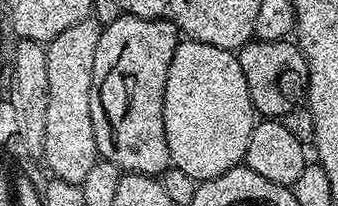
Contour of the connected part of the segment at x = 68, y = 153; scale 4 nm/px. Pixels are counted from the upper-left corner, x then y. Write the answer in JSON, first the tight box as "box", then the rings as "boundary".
{"box":[42,17,101,184],"boundary":[[[93,17],[86,18],[83,22],[73,24],[73,28],[65,28],[65,32],[61,32],[61,36],[57,36],[52,42],[46,43],[46,67],[48,68],[48,107],[45,113],[45,136],[44,150],[42,152],[42,161],[47,161],[47,166],[52,170],[54,177],[61,181],[80,184],[85,180],[89,170],[93,168],[95,162],[99,158],[99,149],[97,148],[97,140],[93,132],[93,116],[91,115],[91,81],[93,80],[93,56],[97,56],[97,40],[101,40],[101,27]]]}

